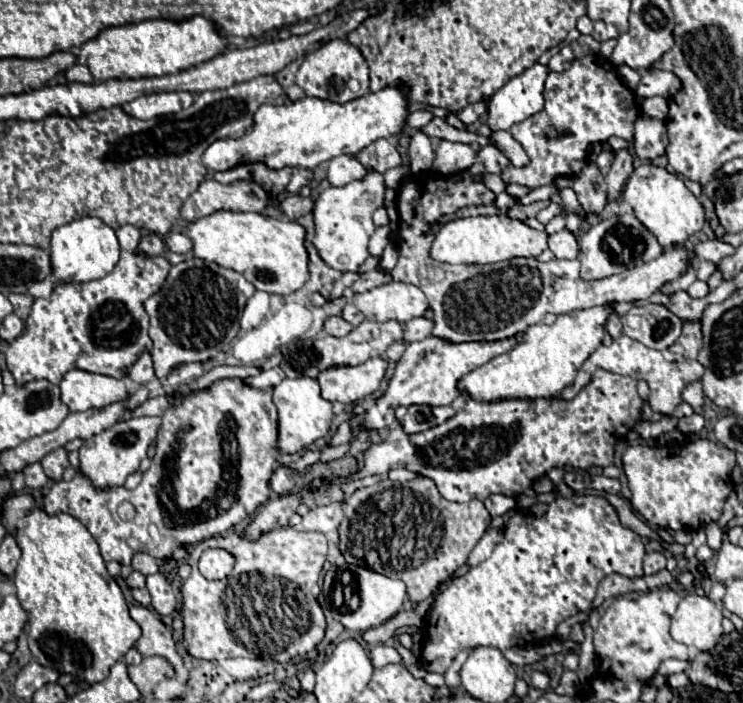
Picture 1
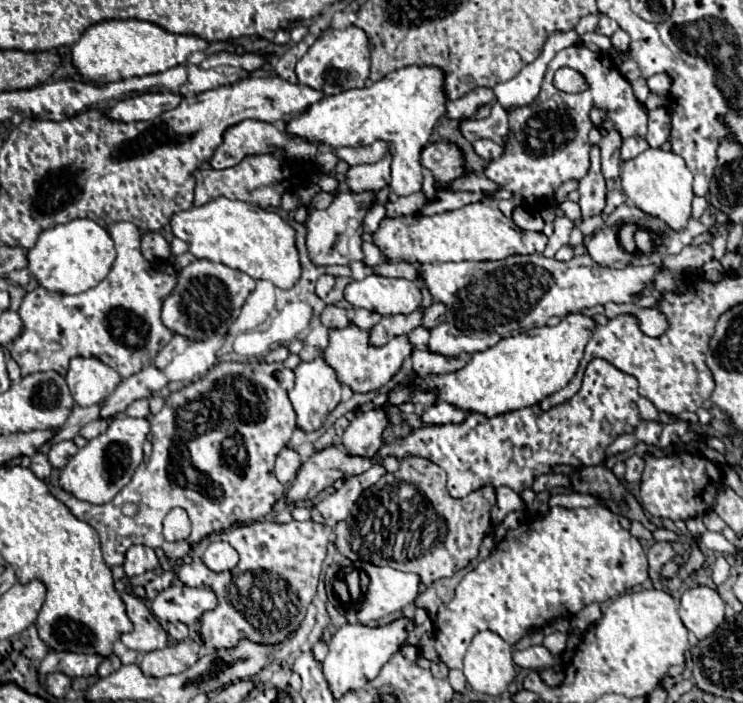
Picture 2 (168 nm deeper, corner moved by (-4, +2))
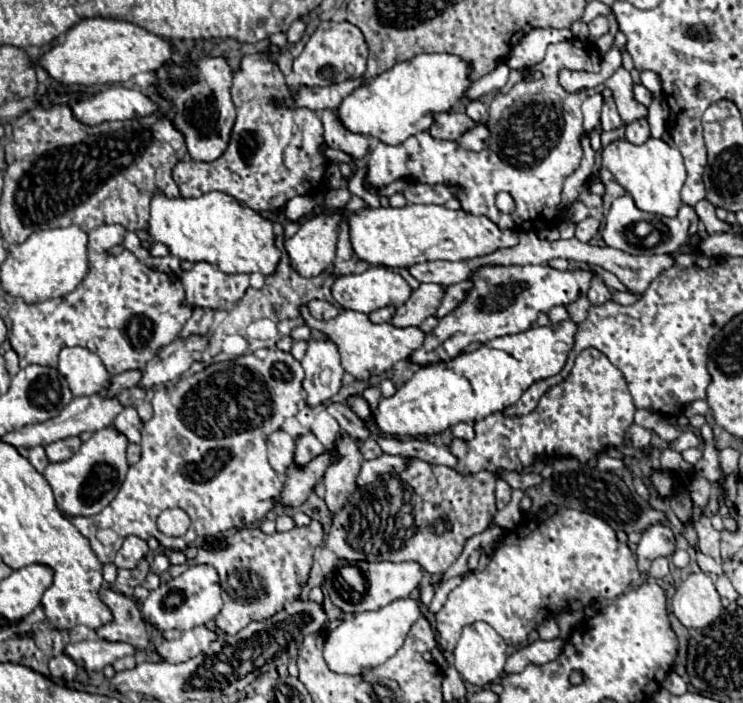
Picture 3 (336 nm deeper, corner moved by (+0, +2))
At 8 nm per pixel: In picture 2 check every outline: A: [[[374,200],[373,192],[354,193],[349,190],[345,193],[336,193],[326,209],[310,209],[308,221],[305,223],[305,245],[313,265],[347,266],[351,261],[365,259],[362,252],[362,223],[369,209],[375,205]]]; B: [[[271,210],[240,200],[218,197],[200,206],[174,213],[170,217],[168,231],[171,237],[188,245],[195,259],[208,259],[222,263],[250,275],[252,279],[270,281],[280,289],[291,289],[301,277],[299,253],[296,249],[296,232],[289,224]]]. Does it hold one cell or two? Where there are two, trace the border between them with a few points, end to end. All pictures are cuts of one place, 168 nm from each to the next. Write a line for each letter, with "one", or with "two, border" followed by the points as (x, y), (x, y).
A: one
B: one

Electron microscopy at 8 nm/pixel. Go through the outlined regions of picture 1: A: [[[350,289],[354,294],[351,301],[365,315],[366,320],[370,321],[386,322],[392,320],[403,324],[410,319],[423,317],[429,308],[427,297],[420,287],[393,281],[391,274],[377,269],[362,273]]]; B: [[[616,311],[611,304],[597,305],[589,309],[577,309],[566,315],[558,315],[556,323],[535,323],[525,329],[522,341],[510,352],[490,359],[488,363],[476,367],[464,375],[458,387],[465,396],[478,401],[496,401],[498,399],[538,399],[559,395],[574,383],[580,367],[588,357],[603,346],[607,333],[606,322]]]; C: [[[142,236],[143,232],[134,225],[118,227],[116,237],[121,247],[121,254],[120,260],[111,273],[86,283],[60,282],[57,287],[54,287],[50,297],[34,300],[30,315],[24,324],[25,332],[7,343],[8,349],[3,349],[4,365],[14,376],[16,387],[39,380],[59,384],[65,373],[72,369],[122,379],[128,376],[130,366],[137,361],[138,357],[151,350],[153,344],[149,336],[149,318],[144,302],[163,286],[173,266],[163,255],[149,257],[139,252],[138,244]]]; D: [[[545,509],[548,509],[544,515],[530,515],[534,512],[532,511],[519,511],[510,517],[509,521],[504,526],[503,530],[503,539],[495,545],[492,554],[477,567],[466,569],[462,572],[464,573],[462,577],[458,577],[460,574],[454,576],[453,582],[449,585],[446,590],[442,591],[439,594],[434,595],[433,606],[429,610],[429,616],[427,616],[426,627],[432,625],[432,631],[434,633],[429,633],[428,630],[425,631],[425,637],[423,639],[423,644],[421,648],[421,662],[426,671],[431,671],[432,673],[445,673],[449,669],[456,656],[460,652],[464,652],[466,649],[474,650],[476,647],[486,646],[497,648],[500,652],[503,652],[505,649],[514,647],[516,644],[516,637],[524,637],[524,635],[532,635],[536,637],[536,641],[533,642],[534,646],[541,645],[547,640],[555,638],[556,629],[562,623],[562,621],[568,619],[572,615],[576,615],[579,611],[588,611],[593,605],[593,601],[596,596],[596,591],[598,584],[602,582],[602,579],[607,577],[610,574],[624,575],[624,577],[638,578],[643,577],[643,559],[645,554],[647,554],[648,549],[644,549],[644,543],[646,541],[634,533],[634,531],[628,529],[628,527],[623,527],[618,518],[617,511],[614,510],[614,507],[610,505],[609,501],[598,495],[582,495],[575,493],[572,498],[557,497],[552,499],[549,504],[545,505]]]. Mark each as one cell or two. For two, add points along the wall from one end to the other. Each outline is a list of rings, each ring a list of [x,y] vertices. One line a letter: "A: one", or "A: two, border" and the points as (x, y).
A: two, border (392, 280), (373, 287), (354, 294)
B: one
C: one
D: one

